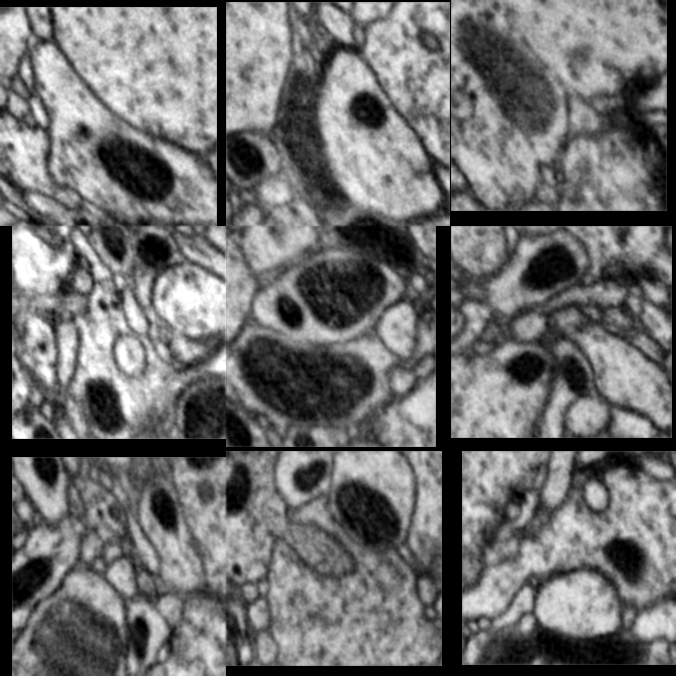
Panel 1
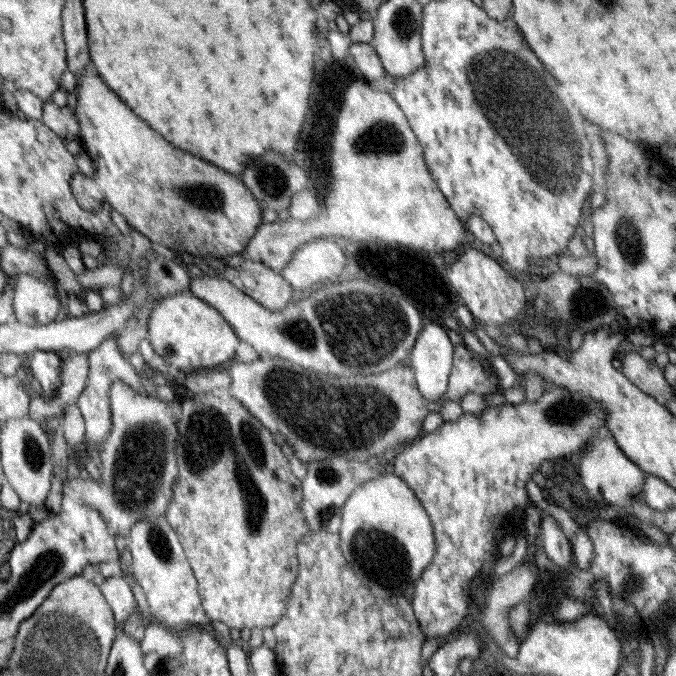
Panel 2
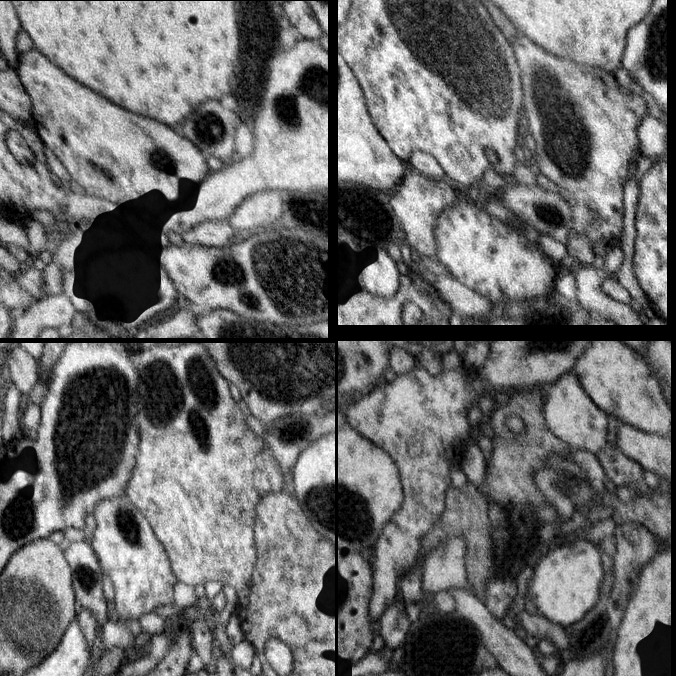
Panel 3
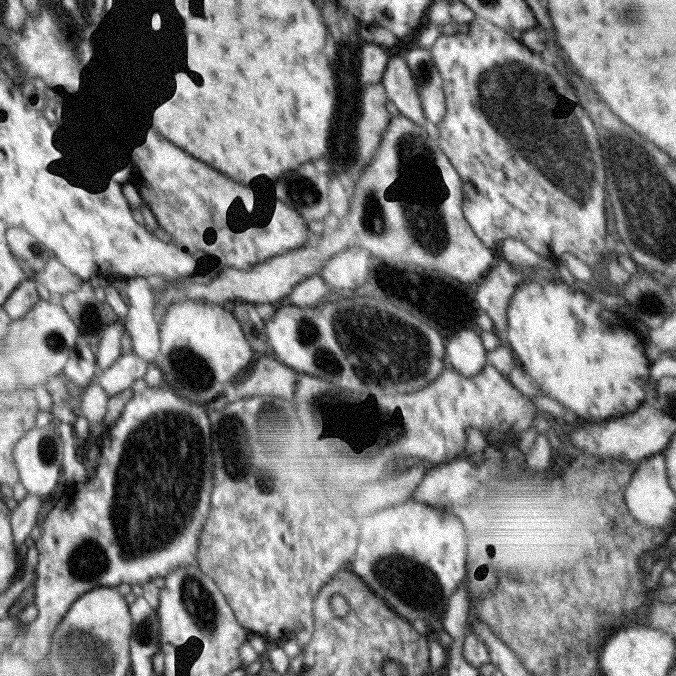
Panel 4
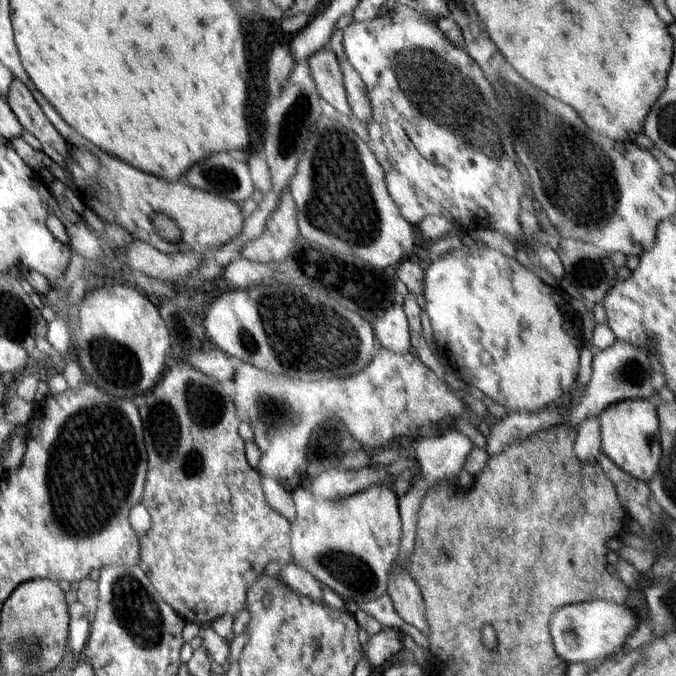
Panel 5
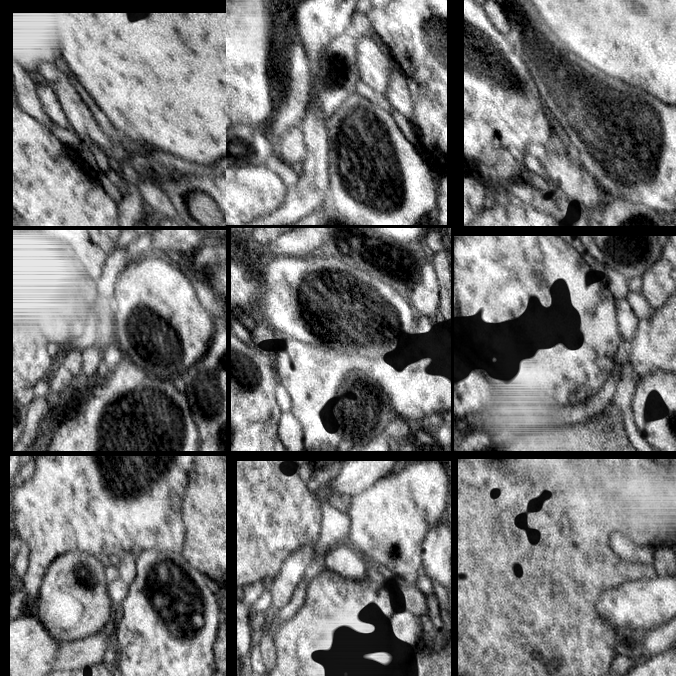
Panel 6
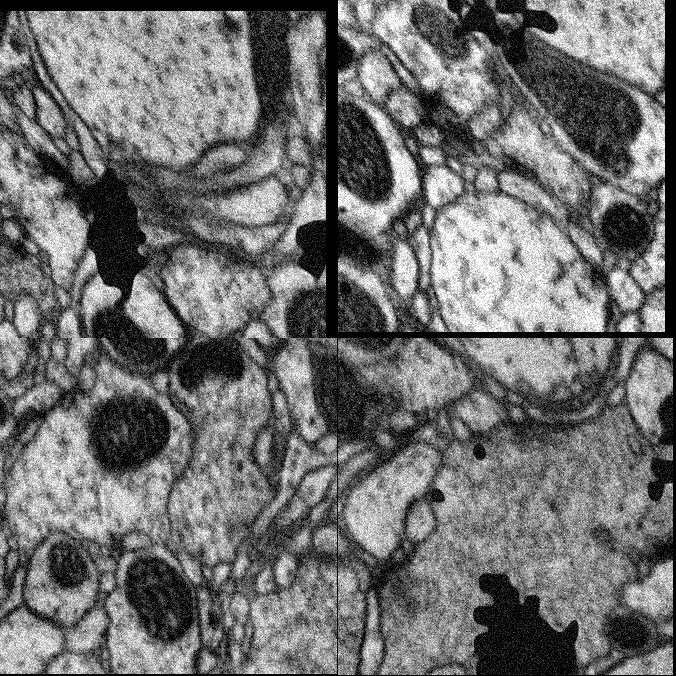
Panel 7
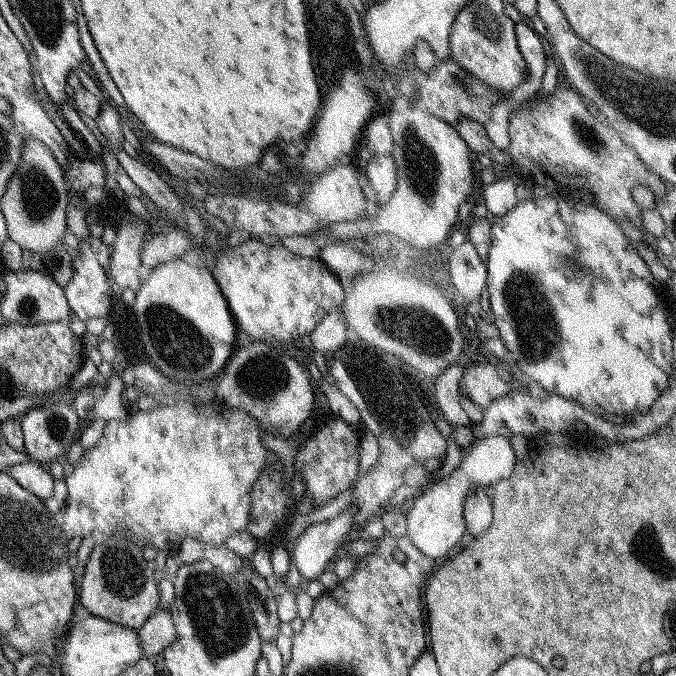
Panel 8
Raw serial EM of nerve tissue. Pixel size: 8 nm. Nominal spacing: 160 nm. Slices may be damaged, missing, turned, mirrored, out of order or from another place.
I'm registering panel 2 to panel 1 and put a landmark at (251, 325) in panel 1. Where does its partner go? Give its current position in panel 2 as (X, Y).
(278, 356)

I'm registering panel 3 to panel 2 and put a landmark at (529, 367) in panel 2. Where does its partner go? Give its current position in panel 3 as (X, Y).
(475, 293)

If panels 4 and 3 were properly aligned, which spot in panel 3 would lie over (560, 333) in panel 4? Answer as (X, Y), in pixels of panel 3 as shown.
(474, 242)

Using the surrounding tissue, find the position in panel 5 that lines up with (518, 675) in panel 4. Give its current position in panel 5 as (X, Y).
(458, 654)

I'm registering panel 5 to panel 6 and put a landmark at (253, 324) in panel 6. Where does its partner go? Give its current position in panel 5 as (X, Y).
(217, 351)

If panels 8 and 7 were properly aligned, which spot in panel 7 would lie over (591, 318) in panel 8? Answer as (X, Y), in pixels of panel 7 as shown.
(527, 311)

